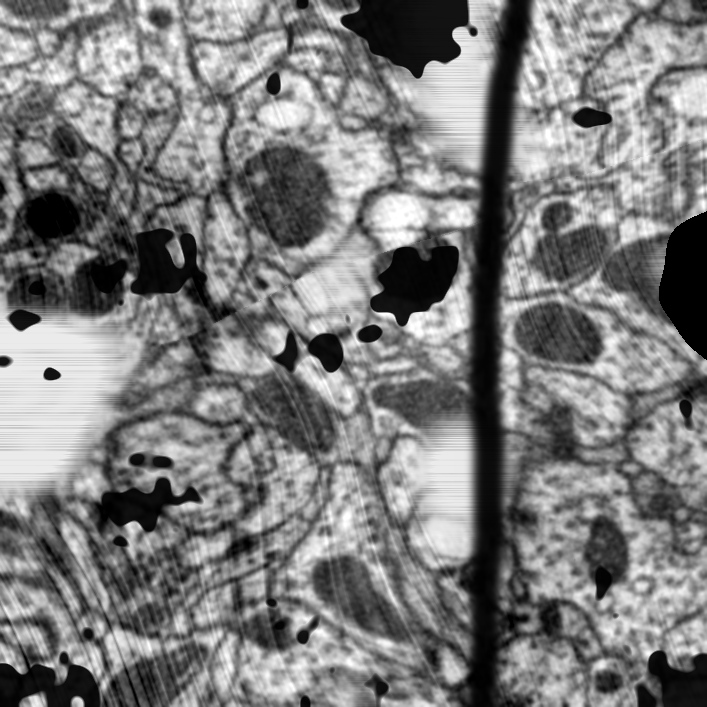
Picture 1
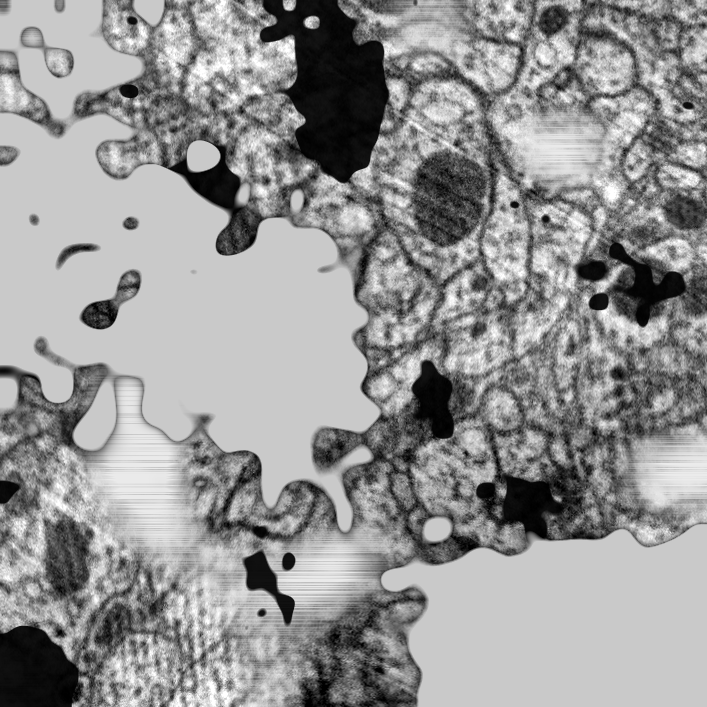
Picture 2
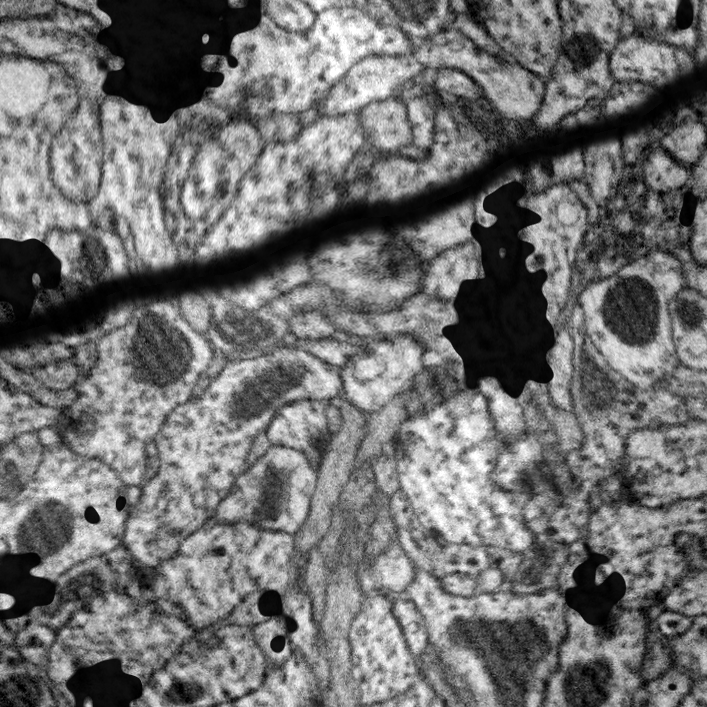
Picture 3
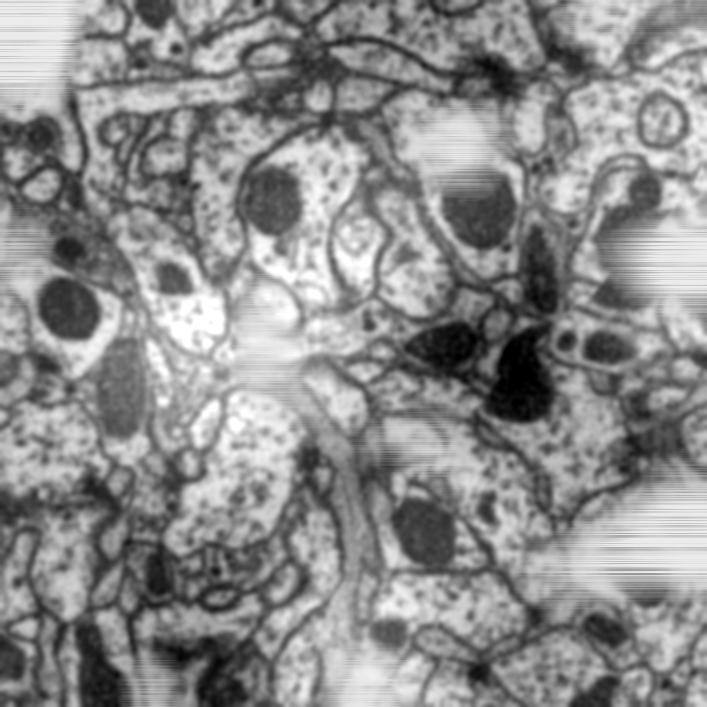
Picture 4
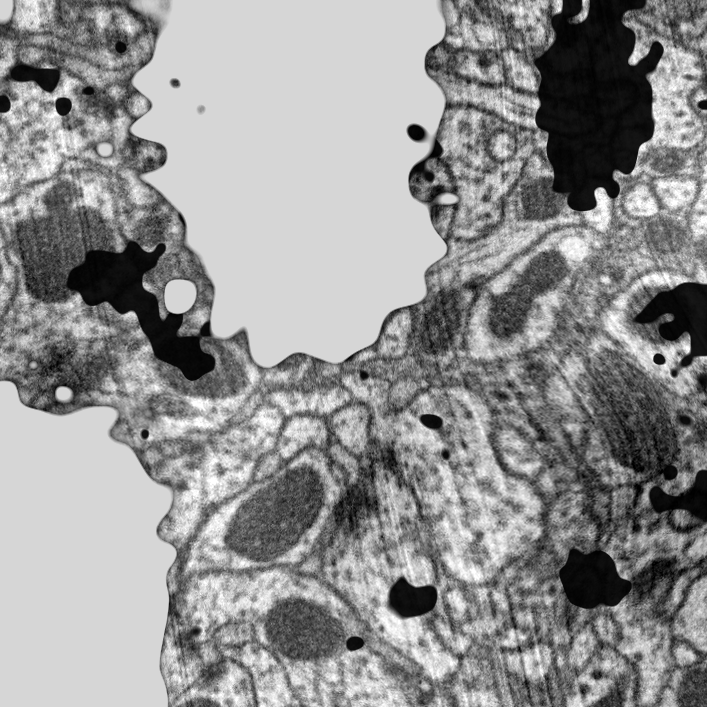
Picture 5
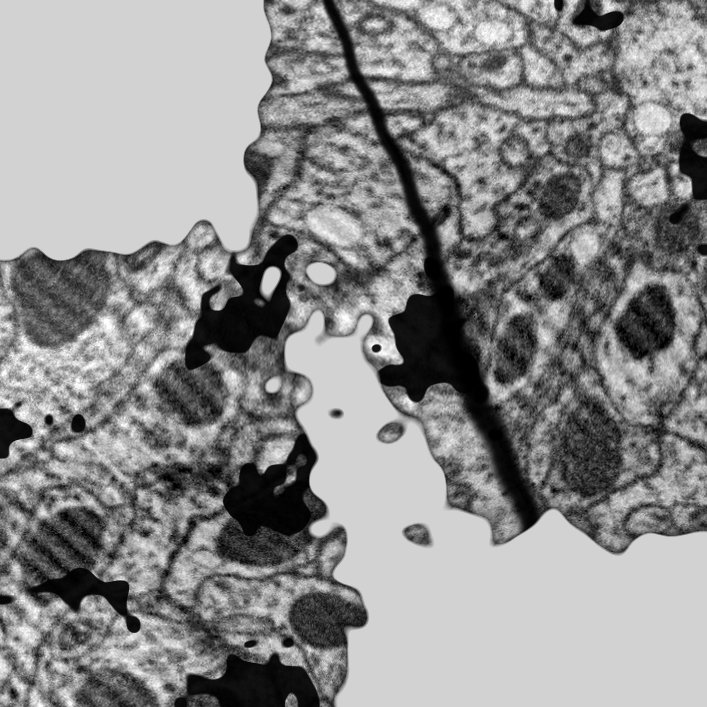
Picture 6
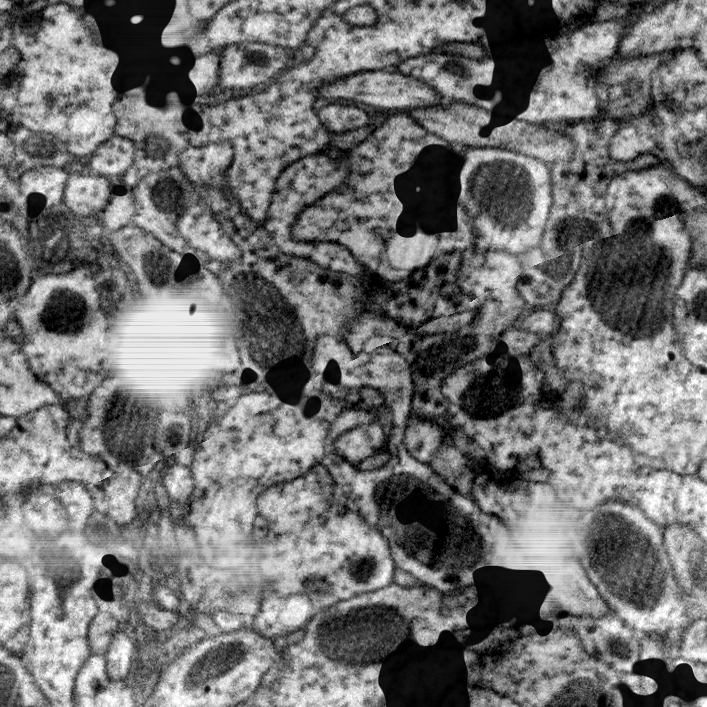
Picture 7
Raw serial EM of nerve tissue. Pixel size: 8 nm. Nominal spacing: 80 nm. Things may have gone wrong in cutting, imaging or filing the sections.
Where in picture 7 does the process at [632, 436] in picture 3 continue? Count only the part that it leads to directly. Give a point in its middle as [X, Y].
[22, 469]

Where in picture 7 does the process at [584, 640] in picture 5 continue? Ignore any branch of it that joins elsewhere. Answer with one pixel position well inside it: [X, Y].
[118, 659]

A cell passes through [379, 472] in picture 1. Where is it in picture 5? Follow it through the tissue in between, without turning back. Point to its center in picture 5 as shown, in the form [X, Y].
[301, 432]

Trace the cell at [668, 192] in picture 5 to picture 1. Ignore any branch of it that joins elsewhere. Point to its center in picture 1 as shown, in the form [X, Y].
[31, 153]

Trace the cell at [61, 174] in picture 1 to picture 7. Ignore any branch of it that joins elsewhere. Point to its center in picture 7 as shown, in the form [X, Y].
[87, 194]

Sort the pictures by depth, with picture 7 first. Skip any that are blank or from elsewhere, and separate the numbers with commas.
7, 6, 5, 4, 3, 2, 1

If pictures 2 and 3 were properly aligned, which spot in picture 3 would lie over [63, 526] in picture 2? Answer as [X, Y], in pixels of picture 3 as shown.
[50, 500]

